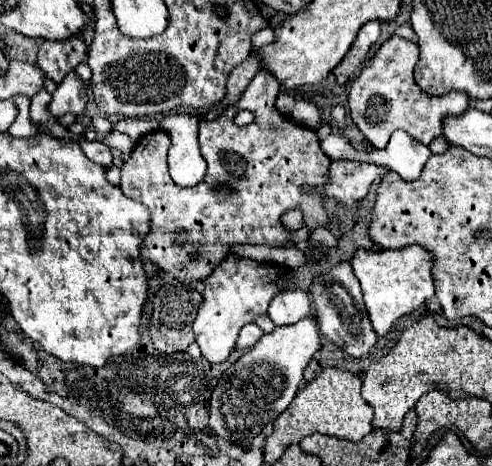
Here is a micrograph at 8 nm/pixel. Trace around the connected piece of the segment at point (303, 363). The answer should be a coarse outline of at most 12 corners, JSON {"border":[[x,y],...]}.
{"border":[[314,313],[264,333],[218,381],[214,433],[262,449],[320,351]]}

